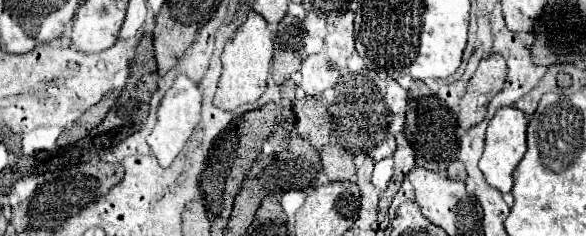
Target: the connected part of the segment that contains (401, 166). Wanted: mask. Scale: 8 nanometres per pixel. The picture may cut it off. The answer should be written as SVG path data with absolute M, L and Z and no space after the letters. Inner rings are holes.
M398 132L396 142L398 142L398 148L394 152L394 180L402 182L408 170L414 168L414 150L410 148L404 132Z

